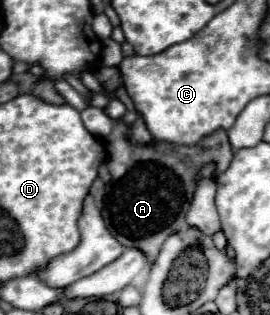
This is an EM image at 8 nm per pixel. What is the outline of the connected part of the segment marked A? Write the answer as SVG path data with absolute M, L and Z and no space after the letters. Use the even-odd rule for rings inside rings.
M117 120L113 132L105 138L105 146L109 152L111 182L107 184L103 220L109 232L123 246L135 246L147 256L155 258L167 236L187 226L185 216L191 206L195 176L201 162L217 162L217 174L221 174L229 168L235 152L227 140L227 130L215 130L211 136L205 136L195 146L175 146L169 142L159 142L147 148L139 148L131 146L127 138L129 128L121 120Z

